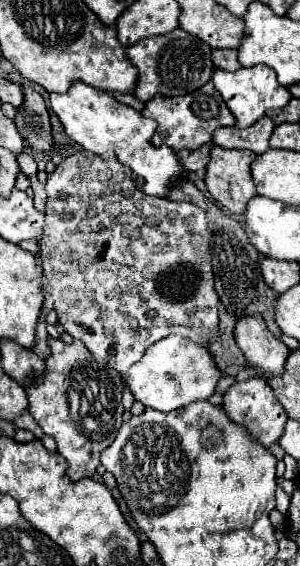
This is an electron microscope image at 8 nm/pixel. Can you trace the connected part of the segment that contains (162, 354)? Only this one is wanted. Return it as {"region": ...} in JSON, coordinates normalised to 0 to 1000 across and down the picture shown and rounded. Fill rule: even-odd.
{"region":[[[547,595],[540,602],[513,606],[447,648],[420,659],[420,677],[433,680],[453,708],[507,719],[520,726],[580,726],[613,719],[640,708],[673,708],[713,698],[720,677],[740,666],[733,652],[720,648],[700,620],[620,595]]]}

